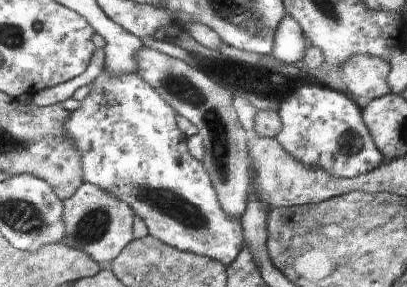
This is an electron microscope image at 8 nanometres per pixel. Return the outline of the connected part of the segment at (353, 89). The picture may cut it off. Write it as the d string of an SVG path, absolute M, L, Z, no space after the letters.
M356 55L342 65L340 78L350 96L376 99L391 92L386 81L390 68L389 61L384 59Z

